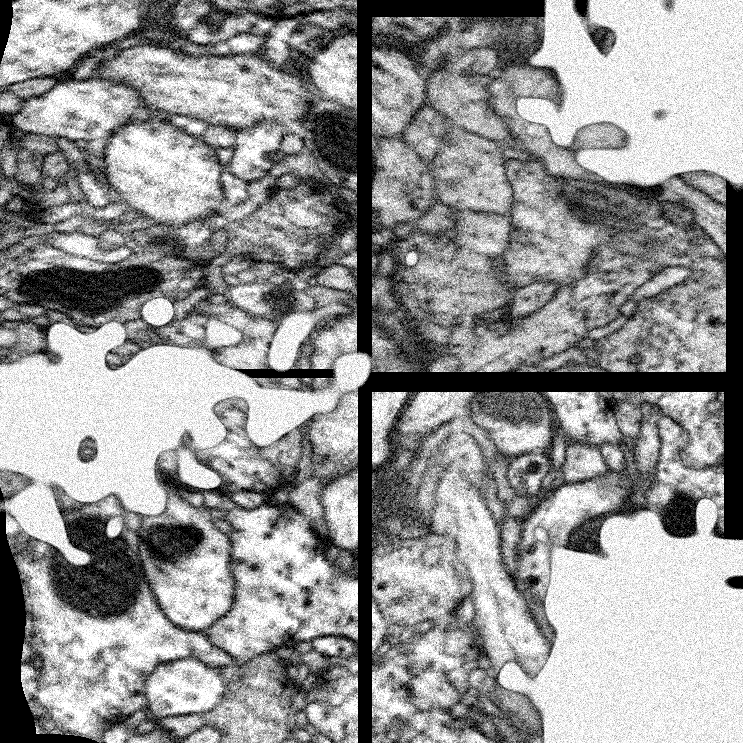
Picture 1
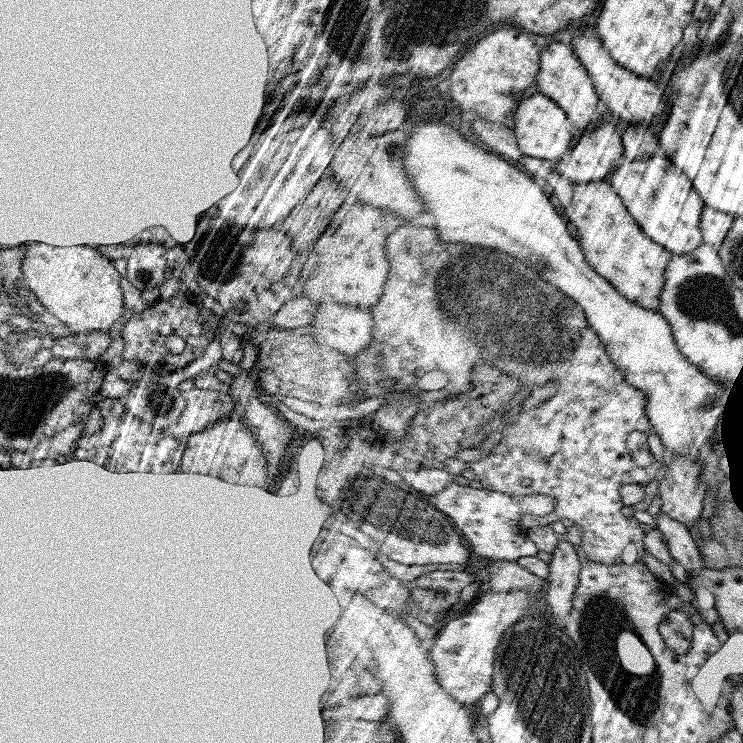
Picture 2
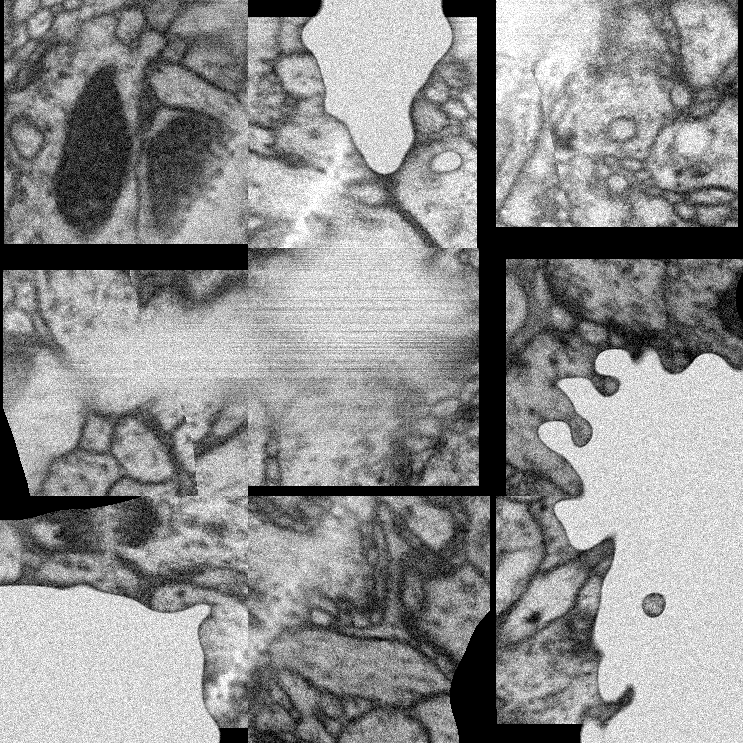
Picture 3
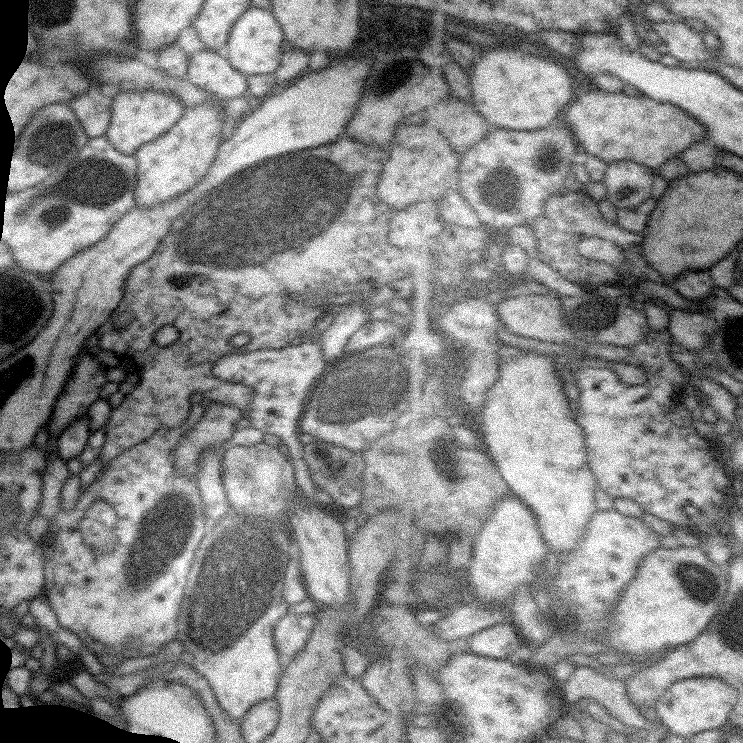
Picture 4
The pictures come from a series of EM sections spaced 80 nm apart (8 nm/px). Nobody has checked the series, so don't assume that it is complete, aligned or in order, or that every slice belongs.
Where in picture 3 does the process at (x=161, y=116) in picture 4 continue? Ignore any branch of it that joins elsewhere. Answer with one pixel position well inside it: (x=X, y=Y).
(x=78, y=482)

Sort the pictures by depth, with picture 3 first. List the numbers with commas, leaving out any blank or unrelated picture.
3, 1, 2, 4

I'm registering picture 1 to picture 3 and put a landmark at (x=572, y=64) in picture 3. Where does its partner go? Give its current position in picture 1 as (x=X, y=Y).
(x=459, y=517)

